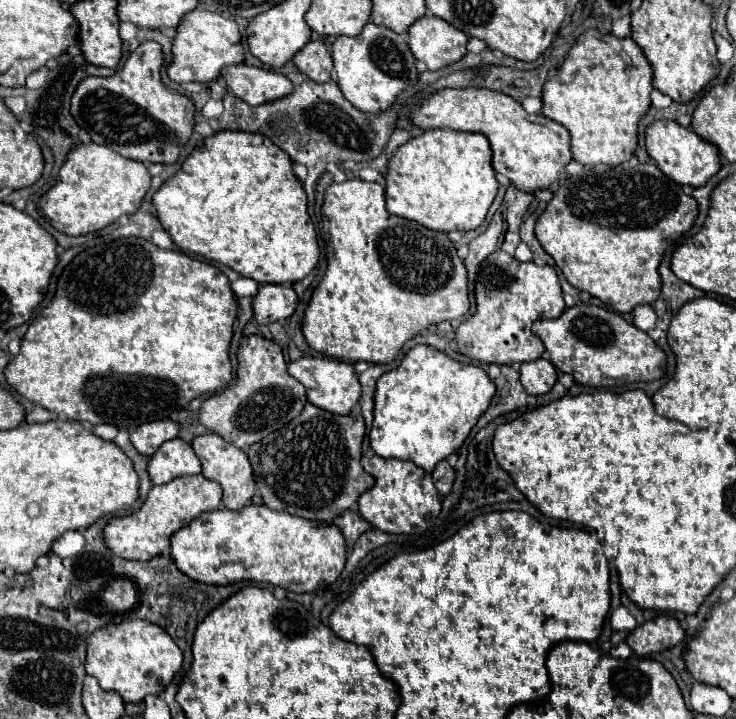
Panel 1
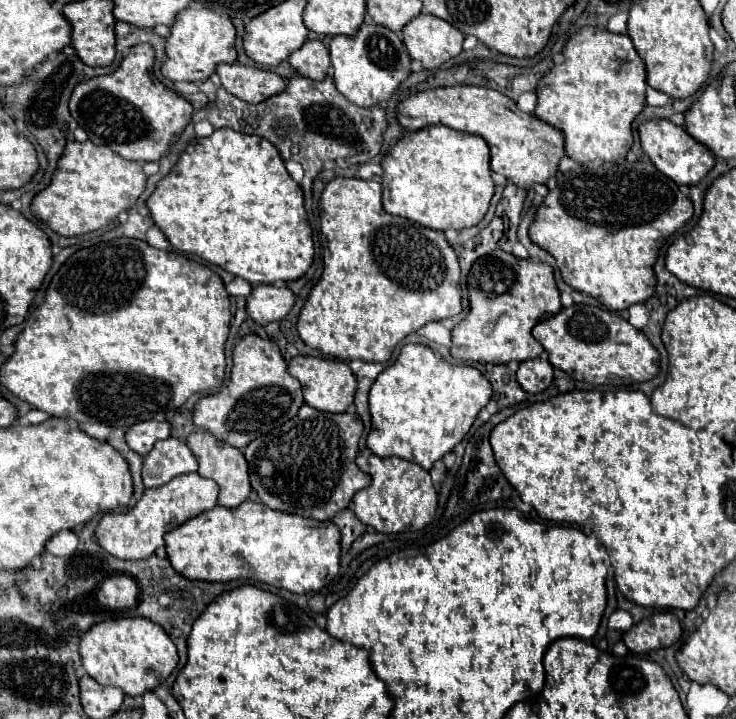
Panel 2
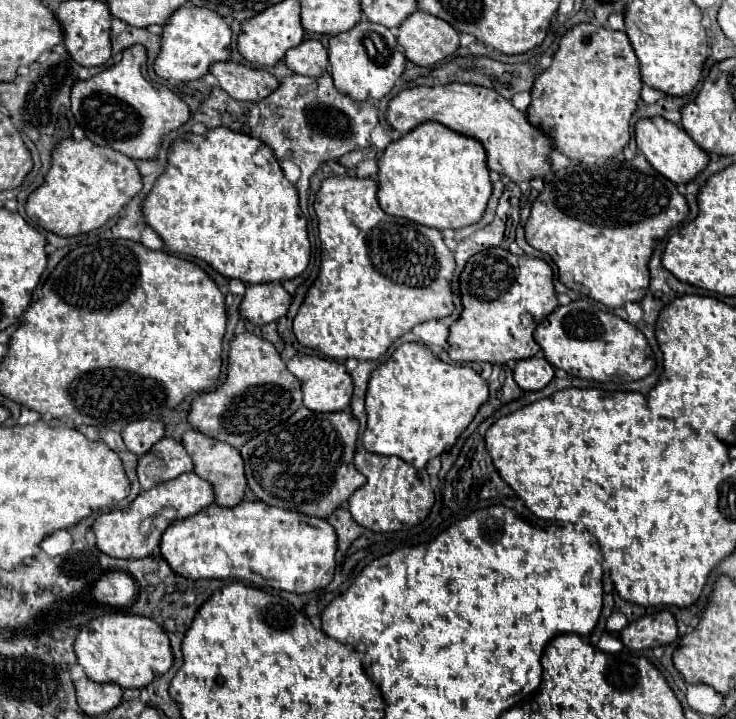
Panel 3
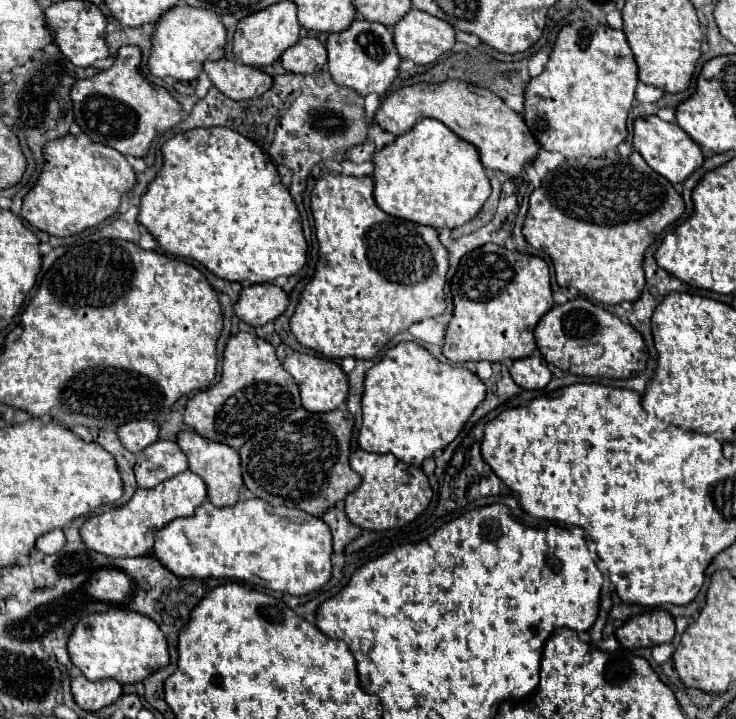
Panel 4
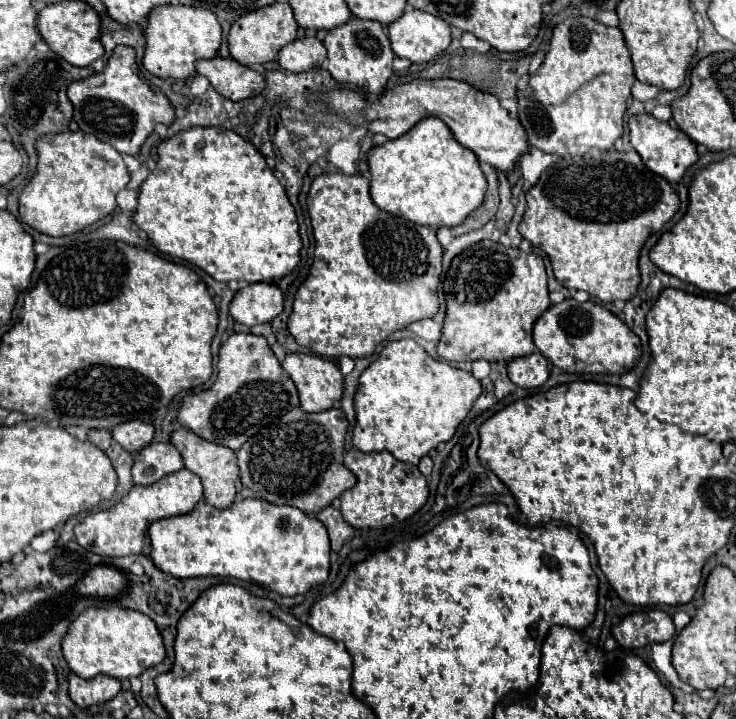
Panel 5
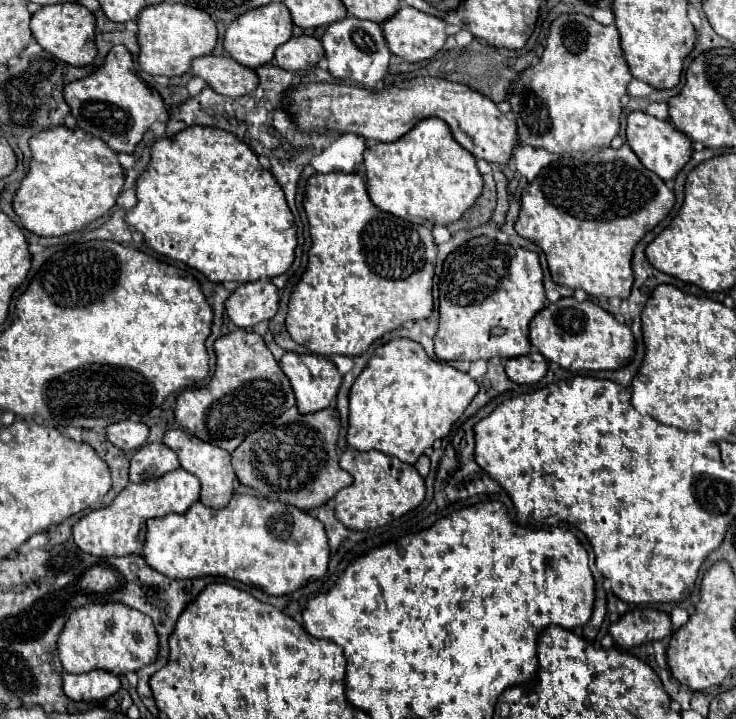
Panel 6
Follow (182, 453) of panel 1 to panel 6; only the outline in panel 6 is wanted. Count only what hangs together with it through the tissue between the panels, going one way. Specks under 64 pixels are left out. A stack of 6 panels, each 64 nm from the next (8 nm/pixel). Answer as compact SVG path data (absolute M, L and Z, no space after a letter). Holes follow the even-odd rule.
M146 444L130 460L130 482L148 482L180 468L178 456L166 444Z

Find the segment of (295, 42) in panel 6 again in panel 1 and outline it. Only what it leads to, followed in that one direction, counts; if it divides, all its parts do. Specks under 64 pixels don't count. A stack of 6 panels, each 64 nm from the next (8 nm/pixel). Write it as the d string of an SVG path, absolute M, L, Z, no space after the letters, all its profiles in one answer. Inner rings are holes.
M308 42L296 56L296 66L314 82L328 82L332 74L332 54L324 42Z

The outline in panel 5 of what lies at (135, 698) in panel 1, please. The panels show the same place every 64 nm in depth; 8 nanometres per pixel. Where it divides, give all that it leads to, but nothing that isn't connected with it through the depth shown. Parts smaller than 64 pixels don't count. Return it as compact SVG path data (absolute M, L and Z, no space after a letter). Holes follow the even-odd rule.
M106 606L88 608L82 612L68 628L68 636L62 642L62 652L68 666L82 678L92 678L98 674L112 676L116 680L126 680L140 676L144 670L160 664L166 658L164 640L156 624L142 612Z

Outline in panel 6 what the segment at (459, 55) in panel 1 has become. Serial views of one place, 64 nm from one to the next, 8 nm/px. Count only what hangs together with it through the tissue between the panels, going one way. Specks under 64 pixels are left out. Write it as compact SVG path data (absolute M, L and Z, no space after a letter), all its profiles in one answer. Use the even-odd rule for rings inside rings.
M410 6L400 8L390 20L386 20L382 24L382 30L384 30L384 38L388 42L390 52L404 58L406 62L424 62L424 60L432 58L436 52L442 50L442 46L446 44L446 38L448 38L444 20L440 20L432 14L414 10Z

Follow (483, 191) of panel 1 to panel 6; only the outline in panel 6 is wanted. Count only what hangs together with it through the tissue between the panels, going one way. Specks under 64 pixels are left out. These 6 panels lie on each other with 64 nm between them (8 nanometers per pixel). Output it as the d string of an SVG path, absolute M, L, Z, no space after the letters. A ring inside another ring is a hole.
M440 118L420 120L396 142L380 142L374 148L366 148L364 166L370 200L380 210L412 224L448 226L460 220L476 204L484 186L476 158L456 144L450 128Z

